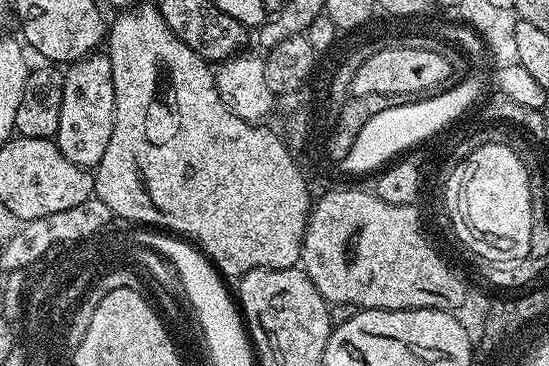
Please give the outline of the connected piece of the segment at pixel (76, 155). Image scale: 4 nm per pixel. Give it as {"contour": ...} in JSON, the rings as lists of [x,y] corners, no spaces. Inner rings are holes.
{"contour":[[[92,53],[66,68],[63,76],[61,121],[54,137],[61,153],[73,165],[94,169],[98,167],[109,137],[113,137],[115,98],[113,97],[113,65],[105,53]]]}

